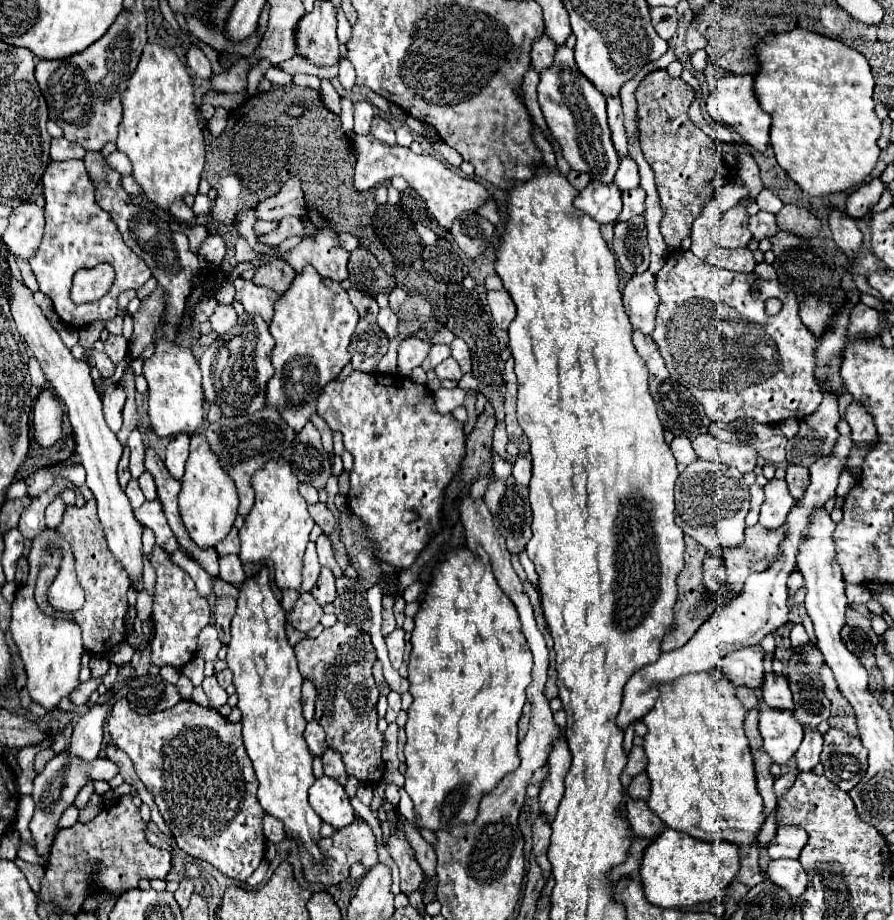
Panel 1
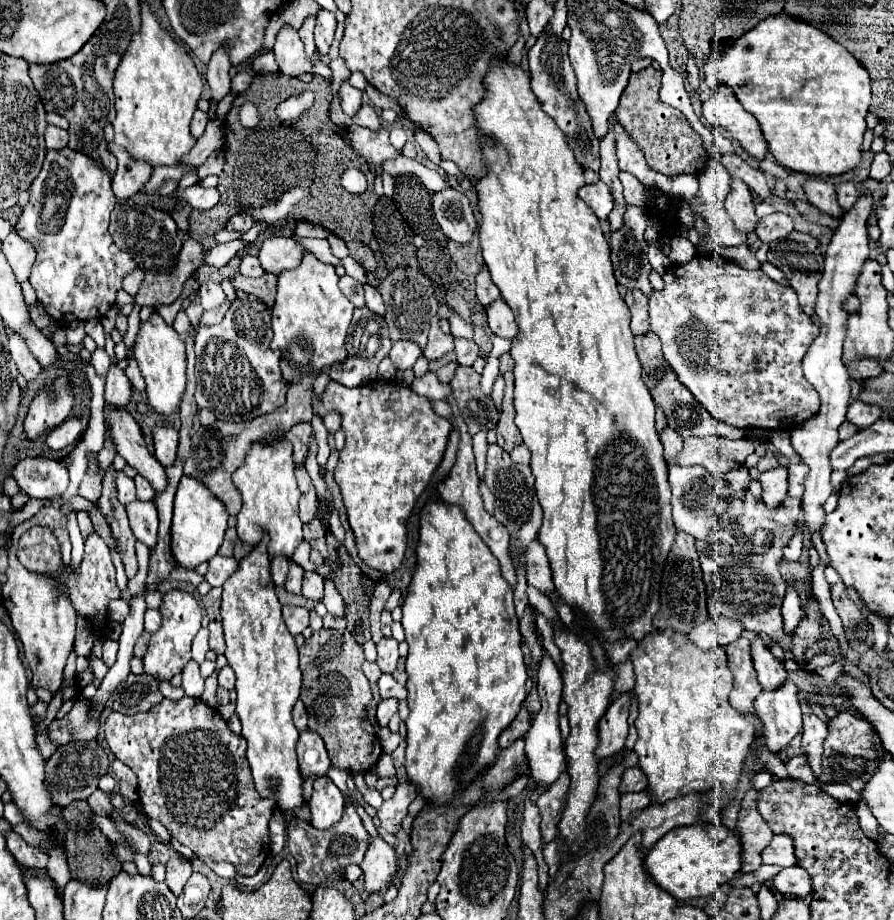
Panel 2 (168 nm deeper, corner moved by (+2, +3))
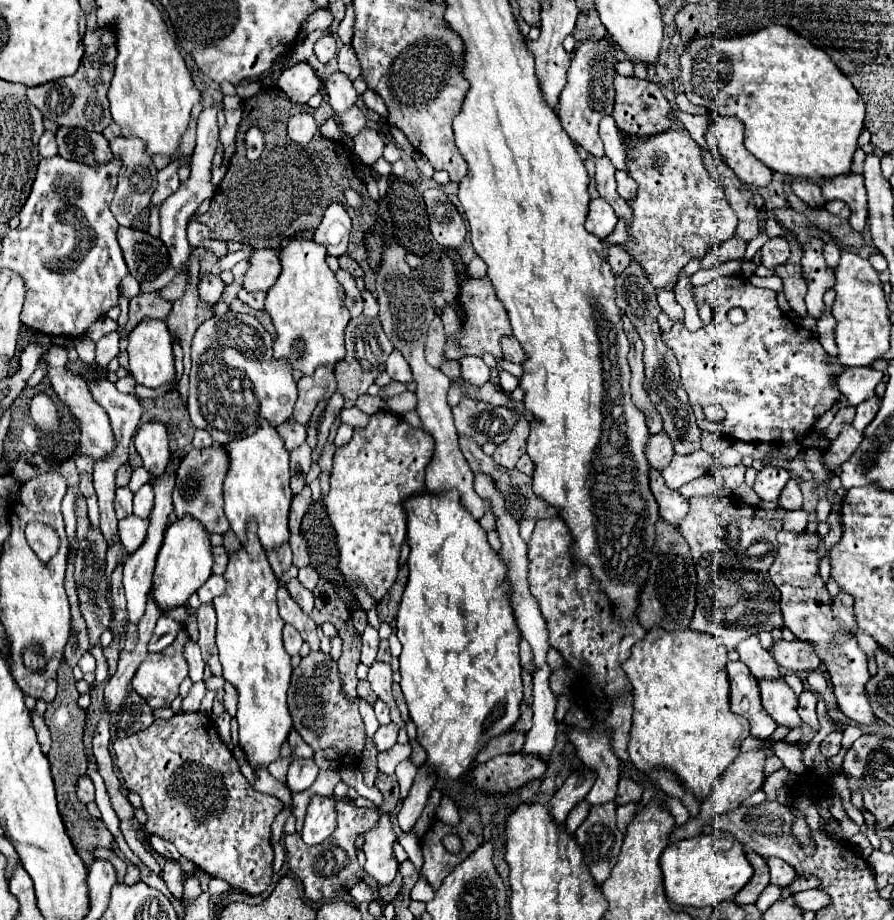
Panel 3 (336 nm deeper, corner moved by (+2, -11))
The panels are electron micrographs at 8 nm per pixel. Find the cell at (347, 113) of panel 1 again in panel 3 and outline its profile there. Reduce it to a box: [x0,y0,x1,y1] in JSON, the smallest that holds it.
[279,64,321,104]

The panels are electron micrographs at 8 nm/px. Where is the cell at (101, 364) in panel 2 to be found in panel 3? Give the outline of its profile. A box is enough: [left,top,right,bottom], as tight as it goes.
[95,332,119,368]

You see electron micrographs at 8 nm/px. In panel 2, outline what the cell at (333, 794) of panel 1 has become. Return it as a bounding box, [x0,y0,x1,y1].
[309,776,345,828]

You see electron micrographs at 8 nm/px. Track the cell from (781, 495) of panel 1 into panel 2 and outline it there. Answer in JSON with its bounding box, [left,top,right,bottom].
[759,468,787,510]

